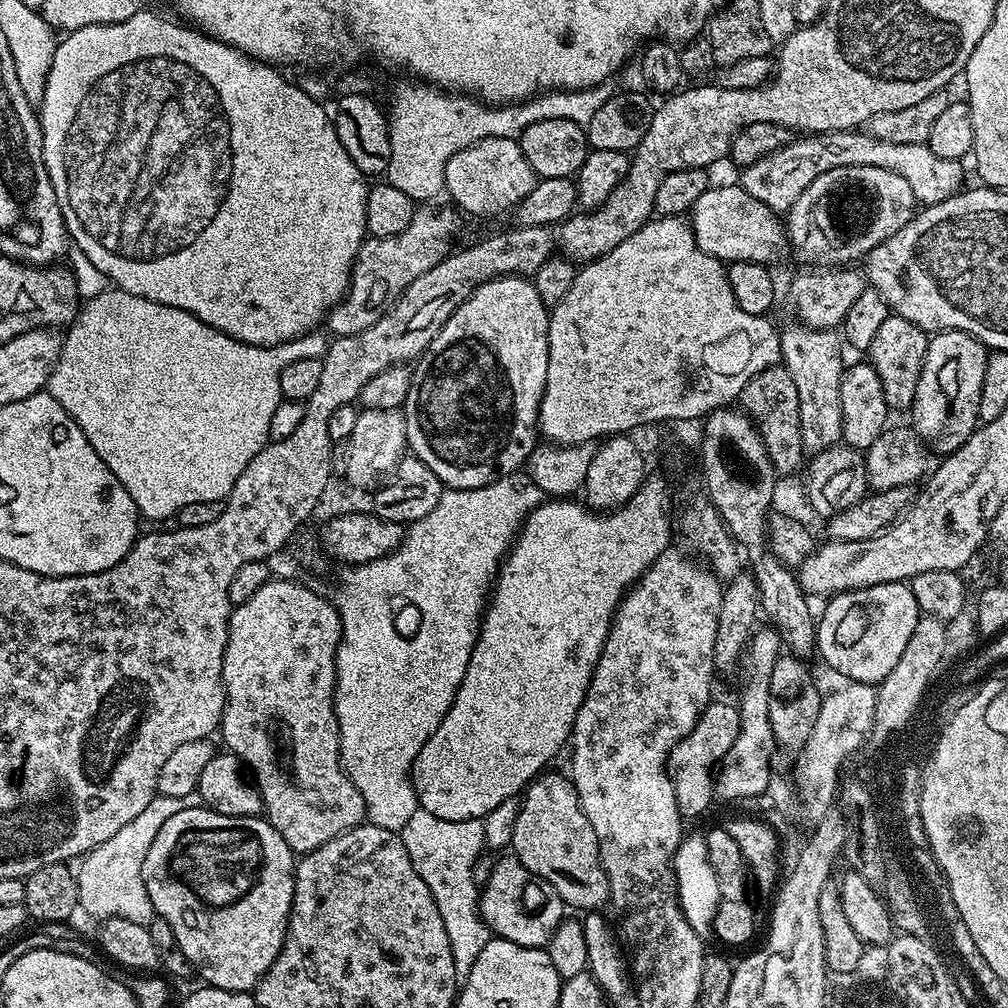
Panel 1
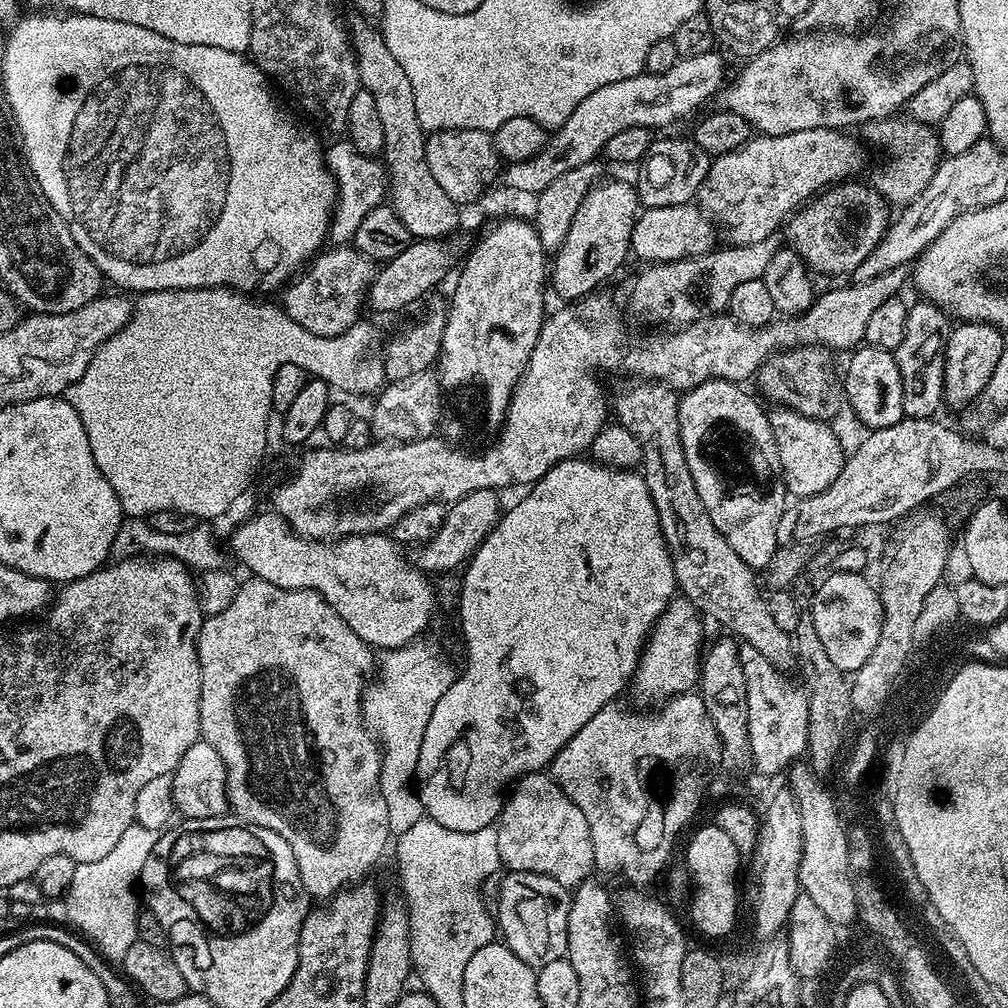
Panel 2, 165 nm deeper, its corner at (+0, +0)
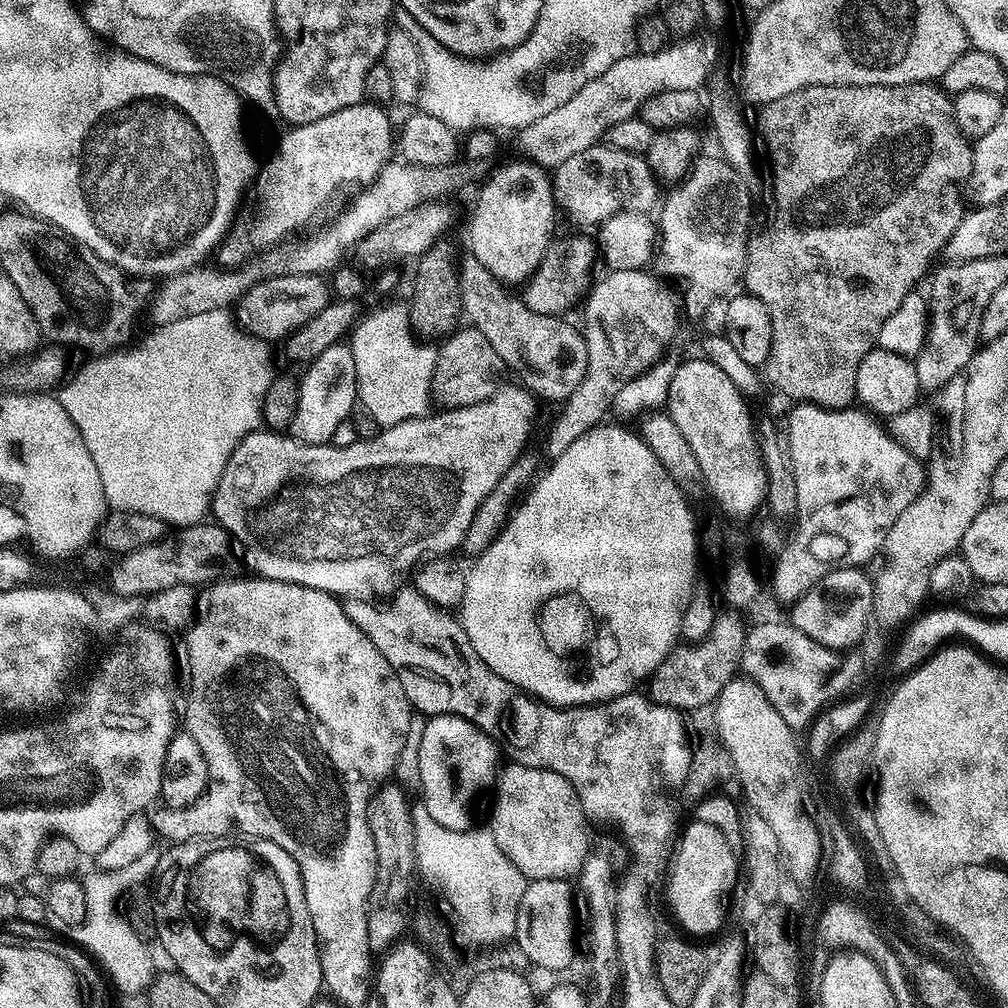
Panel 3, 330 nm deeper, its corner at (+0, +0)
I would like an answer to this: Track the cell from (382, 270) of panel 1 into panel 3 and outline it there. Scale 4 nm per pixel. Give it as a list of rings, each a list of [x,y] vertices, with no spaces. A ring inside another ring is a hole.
[[[323,275],[307,276],[270,276],[259,280],[243,298],[235,305],[234,315],[245,332],[260,340],[269,342],[283,341],[297,332],[318,310],[330,303],[330,284]]]

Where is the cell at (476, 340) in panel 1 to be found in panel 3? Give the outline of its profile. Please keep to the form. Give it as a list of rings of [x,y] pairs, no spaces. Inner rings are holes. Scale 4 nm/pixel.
[[[523,158],[517,161],[517,164],[502,165],[497,172],[495,169],[479,185],[480,197],[468,224],[470,255],[478,258],[478,262],[482,262],[492,277],[504,286],[523,285],[535,274],[554,239],[552,227],[558,217],[549,173],[539,164]]]

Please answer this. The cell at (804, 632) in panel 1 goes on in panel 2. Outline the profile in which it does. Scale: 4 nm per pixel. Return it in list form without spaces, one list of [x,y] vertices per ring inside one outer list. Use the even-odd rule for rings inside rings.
[[[707,380],[698,386],[687,389],[680,396],[680,409],[678,410],[678,426],[680,427],[680,437],[682,438],[682,450],[686,454],[686,466],[690,466],[690,474],[698,486],[698,498],[702,498],[702,506],[706,506],[706,514],[710,514],[710,522],[718,526],[718,534],[730,542],[734,549],[734,554],[746,562],[754,570],[767,569],[781,547],[780,541],[780,519],[784,516],[784,496],[786,489],[784,486],[784,475],[782,474],[782,462],[778,458],[778,446],[776,445],[776,433],[768,421],[768,412],[763,408],[750,393],[739,383],[731,380]]]

